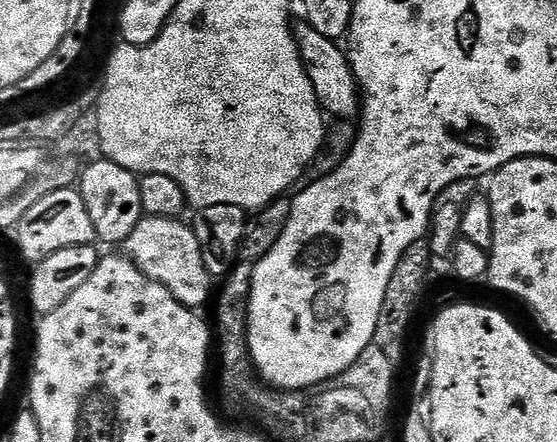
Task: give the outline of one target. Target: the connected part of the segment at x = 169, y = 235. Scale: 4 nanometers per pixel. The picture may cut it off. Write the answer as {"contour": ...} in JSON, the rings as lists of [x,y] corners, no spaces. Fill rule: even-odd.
{"contour":[[[142,217],[141,222],[135,224],[135,232],[127,236],[123,250],[143,273],[151,276],[151,280],[163,284],[163,288],[167,288],[171,296],[179,300],[179,304],[190,310],[200,311],[201,306],[208,302],[210,305],[215,282],[203,264],[203,252],[199,252],[199,240],[195,240],[192,225],[185,223],[184,226],[183,223],[184,221],[176,218]]]}

